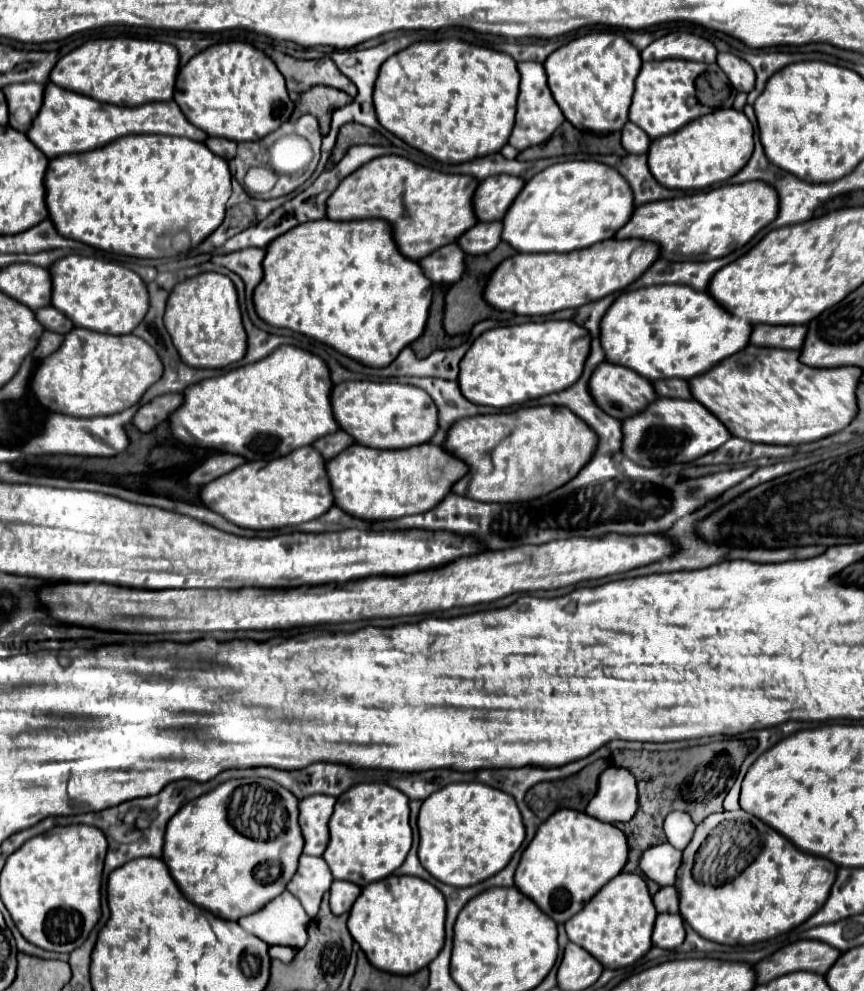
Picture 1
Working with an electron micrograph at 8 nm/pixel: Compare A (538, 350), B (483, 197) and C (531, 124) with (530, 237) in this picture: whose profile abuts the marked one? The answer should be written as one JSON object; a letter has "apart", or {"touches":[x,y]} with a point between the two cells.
{"A":"apart","B":{"touches":[513,200]},"C":"apart"}

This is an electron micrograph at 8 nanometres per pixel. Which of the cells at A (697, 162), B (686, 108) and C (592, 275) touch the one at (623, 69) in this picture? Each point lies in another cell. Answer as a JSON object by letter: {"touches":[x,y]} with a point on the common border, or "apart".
{"A":"apart","B":{"touches":[633,90]},"C":"apart"}

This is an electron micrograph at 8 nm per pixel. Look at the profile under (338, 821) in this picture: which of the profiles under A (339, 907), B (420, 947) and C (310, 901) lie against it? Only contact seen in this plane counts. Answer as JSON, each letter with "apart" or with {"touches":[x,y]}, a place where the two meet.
{"A":{"touches":[349,881]},"B":{"touches":[378,880]},"C":{"touches":[328,867]}}

